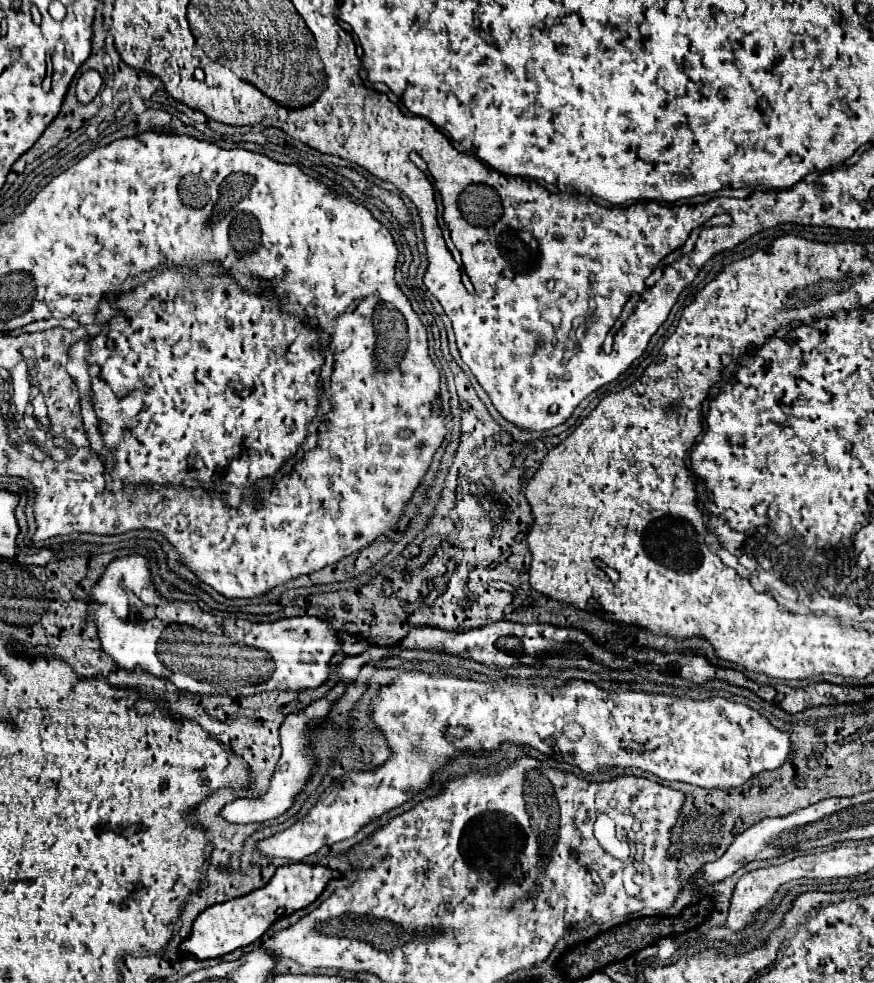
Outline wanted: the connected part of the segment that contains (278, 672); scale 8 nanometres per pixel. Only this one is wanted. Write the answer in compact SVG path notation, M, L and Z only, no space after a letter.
M291 617L275 623L253 623L253 631L247 633L247 643L267 651L273 661L273 673L267 681L253 685L253 693L259 691L303 691L321 687L331 675L331 657L339 651L339 631L331 623L319 617Z

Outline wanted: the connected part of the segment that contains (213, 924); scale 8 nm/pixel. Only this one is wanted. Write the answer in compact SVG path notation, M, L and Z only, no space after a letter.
M307 863L283 865L275 871L275 875L265 887L205 909L195 919L189 939L181 943L181 953L193 955L197 959L211 959L231 953L239 947L247 947L255 943L279 917L287 917L293 911L311 905L323 893L325 885L331 879L339 879L339 877L341 877L339 871L323 865L307 865Z

